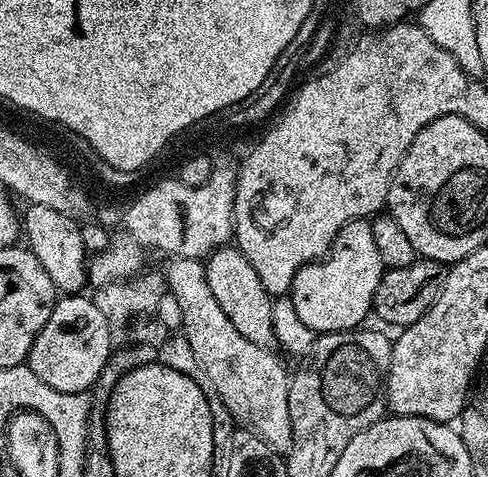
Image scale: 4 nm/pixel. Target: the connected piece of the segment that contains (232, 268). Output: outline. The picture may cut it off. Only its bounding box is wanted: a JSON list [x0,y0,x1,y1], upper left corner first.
[204,245,275,348]

